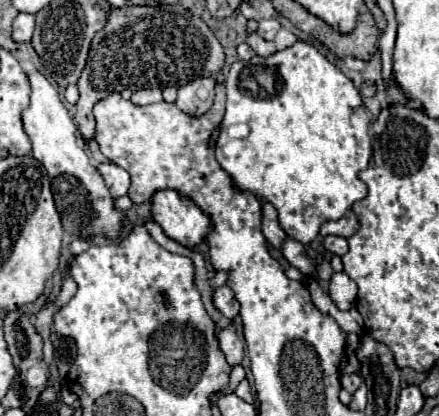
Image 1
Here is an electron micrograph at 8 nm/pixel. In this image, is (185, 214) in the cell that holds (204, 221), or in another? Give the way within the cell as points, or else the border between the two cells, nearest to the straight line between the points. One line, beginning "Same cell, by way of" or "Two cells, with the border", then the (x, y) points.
Same cell, by way of (195, 215)

